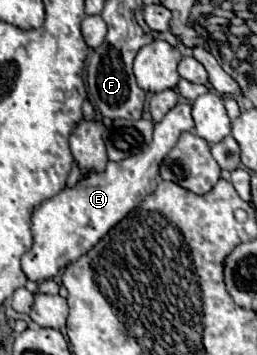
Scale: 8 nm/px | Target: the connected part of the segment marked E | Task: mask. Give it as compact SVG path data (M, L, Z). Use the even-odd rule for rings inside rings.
M179 102L173 106L153 130L153 142L139 154L119 162L107 162L103 172L89 170L71 188L65 186L57 196L43 200L31 210L31 234L33 246L21 258L21 270L29 280L43 282L55 278L61 268L89 252L119 220L123 220L137 204L139 196L147 196L157 188L159 164L175 146L181 132L193 130L191 102Z

